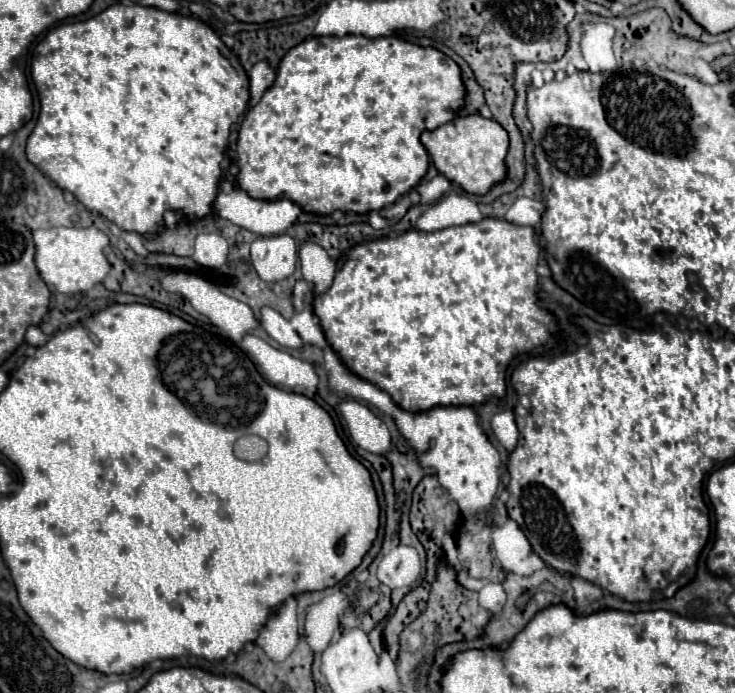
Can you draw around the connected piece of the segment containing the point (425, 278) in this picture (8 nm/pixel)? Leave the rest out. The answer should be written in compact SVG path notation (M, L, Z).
M486 217L486 219L482 219L478 223L470 223L470 225L446 227L446 229L440 229L434 233L406 231L404 235L394 237L394 239L368 241L368 243L362 243L362 245L356 245L354 249L350 249L344 255L342 265L338 263L332 287L322 297L316 297L312 307L320 319L320 325L324 327L324 335L326 335L328 343L344 359L348 369L352 373L356 373L358 377L388 391L402 409L416 413L416 411L432 409L436 405L482 405L492 397L502 399L506 395L506 369L516 355L540 353L540 351L554 347L554 343L556 343L556 339L552 339L552 335L548 331L550 321L554 319L554 323L556 323L556 315L552 315L548 309L538 305L540 299L536 293L536 287L538 287L536 267L538 267L540 251L542 251L542 247L538 243L538 231L534 227L512 225L512 223L508 223L504 219L496 219L496 217Z

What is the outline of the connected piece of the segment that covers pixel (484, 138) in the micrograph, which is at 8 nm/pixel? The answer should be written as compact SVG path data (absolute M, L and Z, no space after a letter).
M482 115L456 117L432 133L424 131L420 141L430 153L436 169L450 181L456 181L470 195L486 195L494 185L506 179L506 153L510 149L510 139L506 129L494 119L484 119Z

